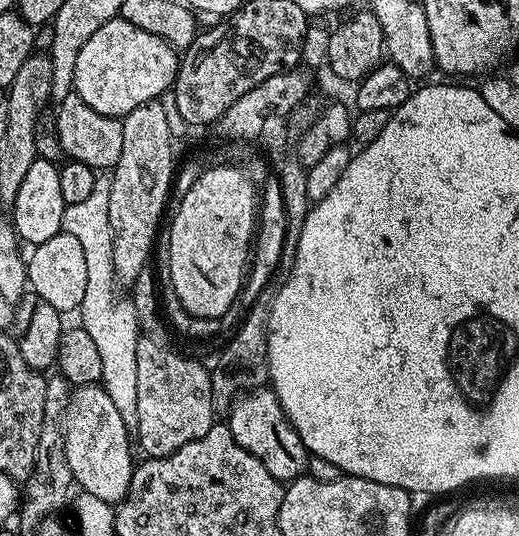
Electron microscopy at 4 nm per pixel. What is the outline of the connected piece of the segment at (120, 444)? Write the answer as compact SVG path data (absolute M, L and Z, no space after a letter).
M100 383L83 384L72 389L69 408L63 413L63 427L67 466L71 466L76 487L81 492L95 494L95 498L103 498L103 502L112 505L116 505L130 495L134 487L135 467L131 430L123 422L115 402L107 398Z

